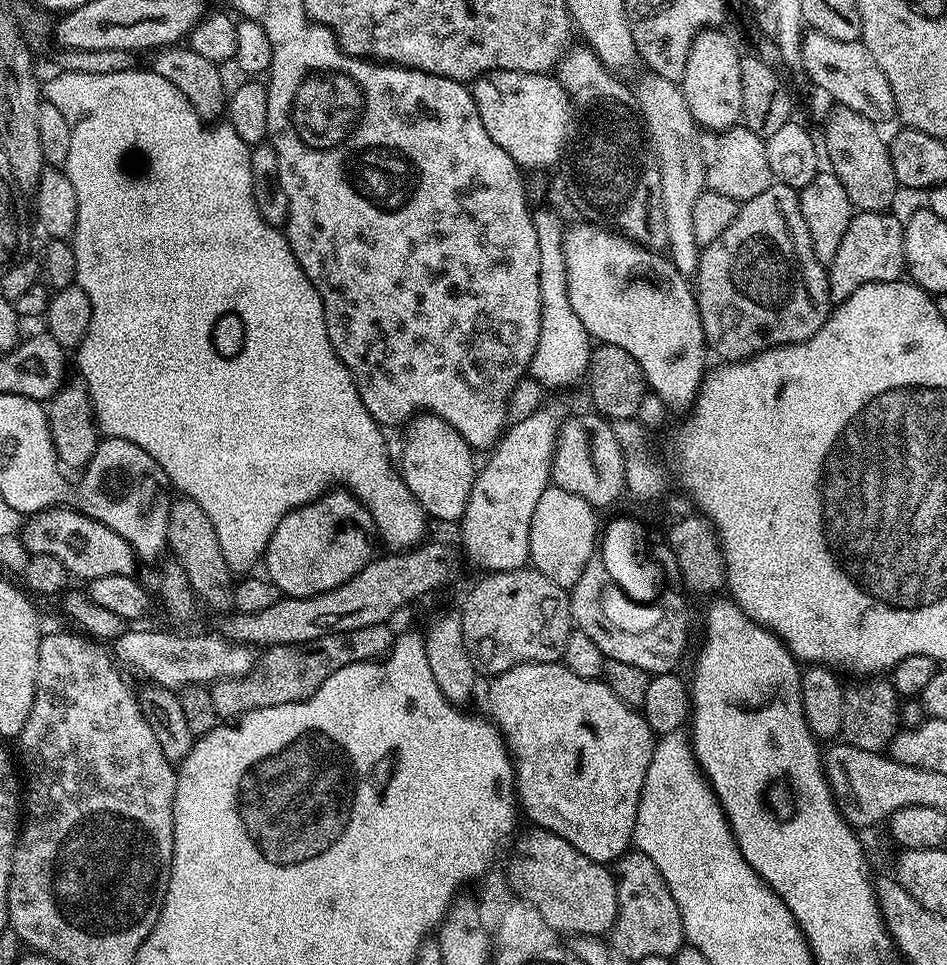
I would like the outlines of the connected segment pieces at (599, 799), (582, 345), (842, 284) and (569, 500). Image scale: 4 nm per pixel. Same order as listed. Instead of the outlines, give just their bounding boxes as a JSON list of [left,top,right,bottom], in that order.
[[488,662,654,865],[529,292,591,391],[827,211,905,302],[529,486,598,588]]

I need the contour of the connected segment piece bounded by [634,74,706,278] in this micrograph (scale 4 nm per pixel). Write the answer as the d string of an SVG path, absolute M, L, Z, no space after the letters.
M644 74L634 84L634 103L648 134L656 165L662 174L662 210L666 214L668 247L666 255L686 277L695 277L702 245L694 238L694 204L704 191L704 163L700 149L701 133L686 106L683 87L675 80Z

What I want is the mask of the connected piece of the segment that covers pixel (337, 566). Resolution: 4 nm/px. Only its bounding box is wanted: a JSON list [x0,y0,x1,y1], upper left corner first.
[262,490,378,596]

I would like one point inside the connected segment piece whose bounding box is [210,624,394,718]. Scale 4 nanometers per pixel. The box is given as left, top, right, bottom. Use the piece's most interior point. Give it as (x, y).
(286, 673)

